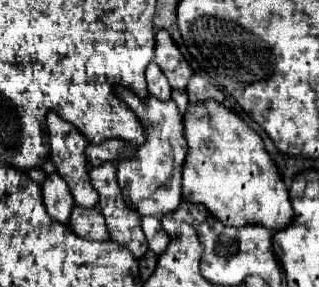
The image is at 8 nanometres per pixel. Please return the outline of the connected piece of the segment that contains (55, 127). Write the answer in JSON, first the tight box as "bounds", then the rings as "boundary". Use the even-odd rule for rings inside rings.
{"bounds":[47,112,99,208],"boundary":[[[51,112],[47,116],[47,130],[49,130],[49,144],[51,144],[51,160],[53,160],[59,176],[69,184],[71,194],[75,198],[75,204],[85,206],[85,208],[95,208],[99,198],[89,182],[89,162],[85,156],[85,148],[89,144],[87,138],[73,124],[63,122],[55,112]]]}

